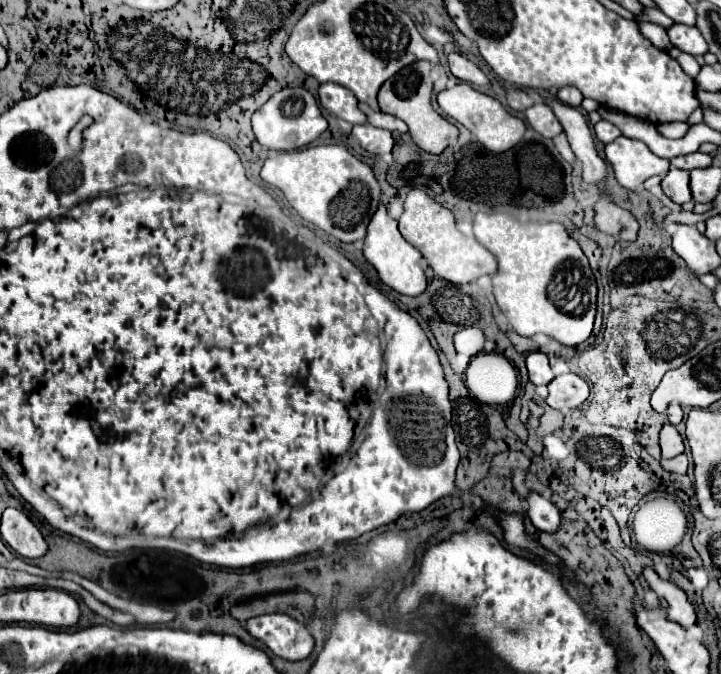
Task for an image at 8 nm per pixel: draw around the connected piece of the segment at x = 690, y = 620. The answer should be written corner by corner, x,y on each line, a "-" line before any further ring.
652,568
644,570
644,576
650,584
650,588
658,594
658,598
664,602
666,612
668,612
668,620
684,624
684,626
692,626
696,624
696,610
694,606
688,602
684,590
680,590
678,586
674,586
672,582
664,582

